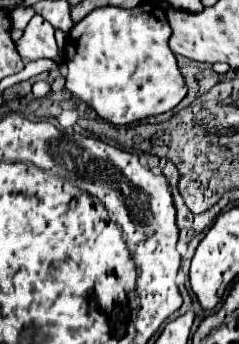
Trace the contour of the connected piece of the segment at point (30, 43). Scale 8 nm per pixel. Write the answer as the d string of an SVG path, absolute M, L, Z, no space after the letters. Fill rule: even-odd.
M34 16L24 36L16 42L16 50L20 50L20 56L24 60L38 60L38 58L58 58L58 48L54 40L54 28L50 22L46 22L42 16Z

